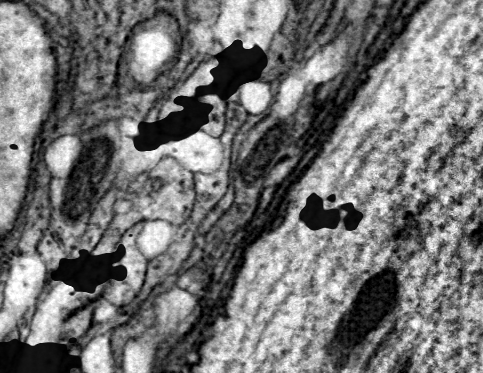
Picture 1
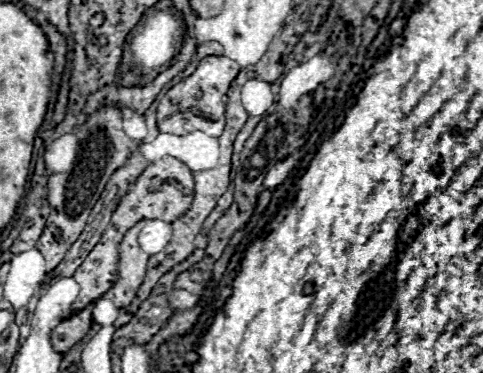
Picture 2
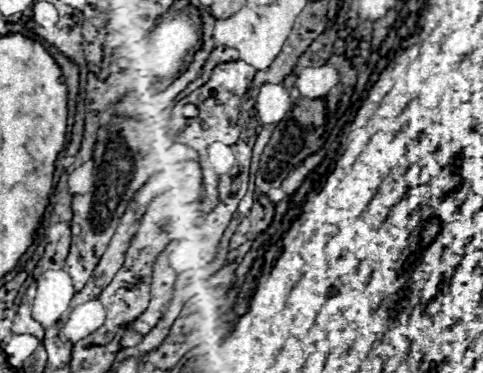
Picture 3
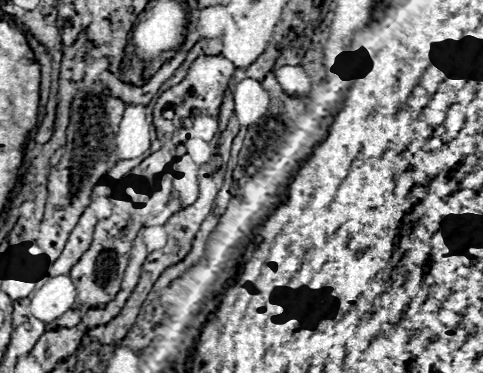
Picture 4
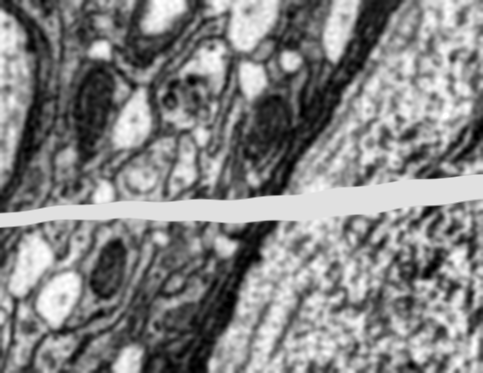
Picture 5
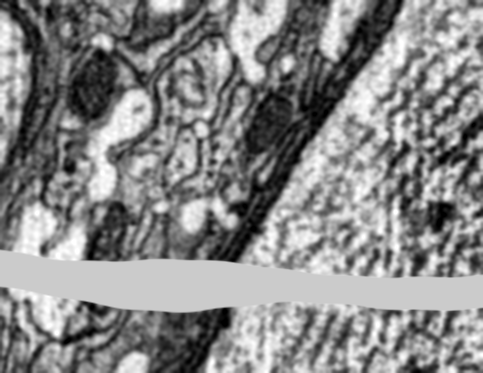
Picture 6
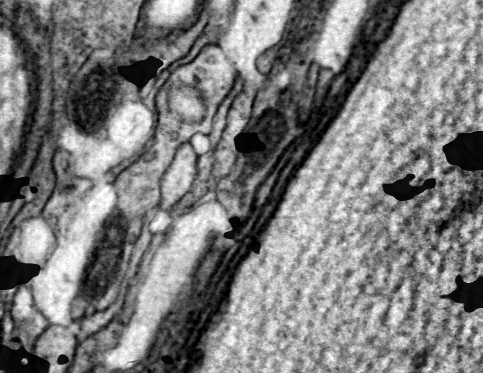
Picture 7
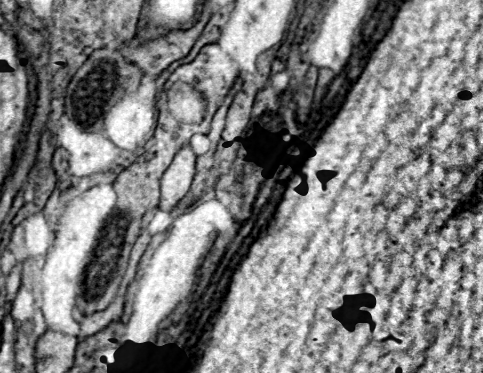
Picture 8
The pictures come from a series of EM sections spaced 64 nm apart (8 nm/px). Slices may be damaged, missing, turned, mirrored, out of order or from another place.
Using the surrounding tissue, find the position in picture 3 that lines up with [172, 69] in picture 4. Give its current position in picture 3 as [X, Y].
[191, 73]

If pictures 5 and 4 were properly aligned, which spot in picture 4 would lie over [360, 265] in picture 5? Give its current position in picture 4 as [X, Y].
[363, 246]

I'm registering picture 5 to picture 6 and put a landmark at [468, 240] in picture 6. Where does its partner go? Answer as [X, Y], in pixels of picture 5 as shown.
[468, 268]

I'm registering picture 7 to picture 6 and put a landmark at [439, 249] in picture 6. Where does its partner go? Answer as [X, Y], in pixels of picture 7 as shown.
[438, 265]

